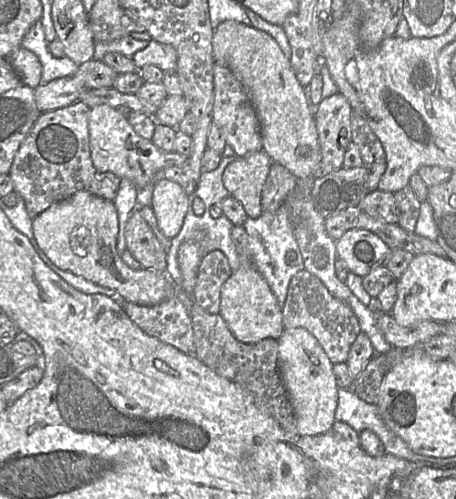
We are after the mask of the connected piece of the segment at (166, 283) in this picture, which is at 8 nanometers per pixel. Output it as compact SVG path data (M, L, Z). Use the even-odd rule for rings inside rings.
M76 191L35 216L32 230L39 247L57 267L114 289L123 301L152 306L175 294L175 284L165 272L134 270L123 262L116 249L118 215L113 201L88 191Z

